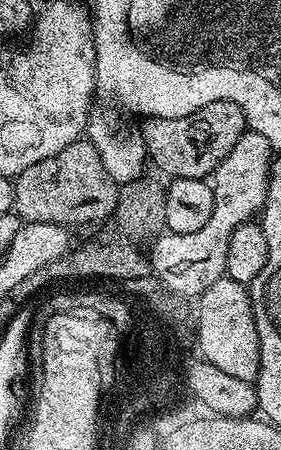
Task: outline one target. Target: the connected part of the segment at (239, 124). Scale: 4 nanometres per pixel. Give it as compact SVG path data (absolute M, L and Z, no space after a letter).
M232 101L209 103L209 107L201 107L201 111L177 119L147 119L142 123L141 136L150 164L152 161L159 173L181 179L210 178L219 168L221 159L233 151L237 139L248 132L241 107Z

